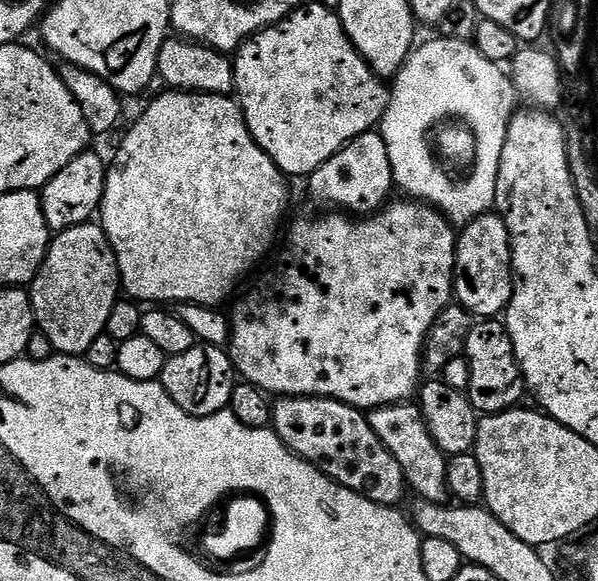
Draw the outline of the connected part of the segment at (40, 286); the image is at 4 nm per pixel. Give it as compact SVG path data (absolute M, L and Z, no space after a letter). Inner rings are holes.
M90 222L62 230L52 239L38 275L29 287L36 325L40 333L49 337L56 353L82 357L86 355L89 345L93 344L97 336L106 331L110 309L120 301L121 289L119 266L102 225Z

